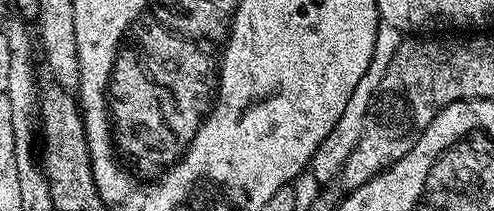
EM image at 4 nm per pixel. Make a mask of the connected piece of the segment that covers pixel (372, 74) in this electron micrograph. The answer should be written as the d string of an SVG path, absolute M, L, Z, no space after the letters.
M380 23L377 42L373 46L373 58L369 62L369 70L365 70L361 82L357 82L357 90L353 90L353 98L349 98L349 106L345 106L345 114L341 114L341 118L337 118L337 126L333 126L333 130L329 130L329 134L325 134L325 142L321 142L321 146L317 146L311 159L309 172L315 175L317 183L323 184L319 186L330 185L327 184L330 180L331 183L338 181L341 166L345 166L345 158L349 158L349 154L353 152L353 146L357 146L357 142L361 138L369 102L373 98L381 78L385 78L385 70L389 70L389 62L393 62L393 54L397 54L400 39L401 33L398 28Z

